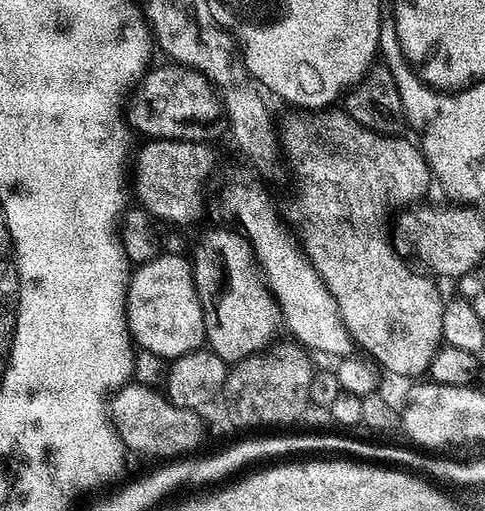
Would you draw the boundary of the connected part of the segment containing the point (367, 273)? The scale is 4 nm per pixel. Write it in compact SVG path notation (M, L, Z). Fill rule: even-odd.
M292 110L289 111L292 113L290 113L289 116L285 118L284 125L282 123L279 125L278 139L282 145L282 152L285 157L288 155L288 164L290 167L292 167L292 176L294 179L296 179L296 193L293 194L292 201L290 201L288 204L288 216L286 212L287 223L290 225L291 231L294 233L295 239L298 241L298 244L302 249L304 256L307 257L309 263L312 264L314 270L317 272L317 274L319 274L326 290L329 291L334 302L336 303L336 306L340 311L340 317L342 318L342 322L346 326L346 330L348 331L348 333L352 335L353 345L356 345L359 349L361 347L362 349L360 350L363 353L366 353L369 357L371 357L371 359L375 360L376 363L380 365L381 369L383 369L385 373L393 372L393 374L396 376L416 376L412 378L423 377L425 373L427 373L428 367L430 367L430 365L432 364L434 354L442 346L442 341L444 338L444 335L442 334L442 310L444 309L445 297L443 295L440 296L439 290L436 289L435 282L437 283L437 281L433 279L431 275L425 274L423 271L420 271L421 273L415 272L415 270L412 269L411 266L408 265L407 262L404 261L398 253L396 253L396 248L394 245L392 245L391 238L388 237L388 195L391 194L392 188L424 188L427 186L427 184L431 185L433 183L432 171L429 170L428 163L424 160L424 153L420 151L419 147L417 147L417 145L413 143L413 141L411 144L410 141L403 140L405 137L400 134L397 134L395 136L384 136L380 132L375 132L374 130L370 130L366 126L362 126L358 122L354 122L354 118L350 118L348 116L348 113L343 110L337 110L337 112L332 111L336 110Z

